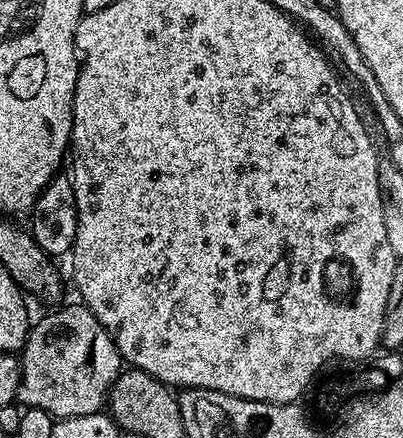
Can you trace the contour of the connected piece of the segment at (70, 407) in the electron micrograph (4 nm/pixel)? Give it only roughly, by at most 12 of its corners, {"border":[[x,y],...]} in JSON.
{"border":[[83,303],[31,326],[19,404],[99,413],[122,372]]}

